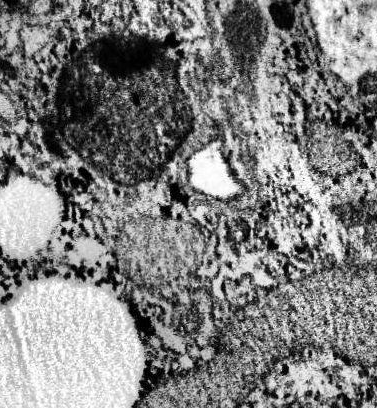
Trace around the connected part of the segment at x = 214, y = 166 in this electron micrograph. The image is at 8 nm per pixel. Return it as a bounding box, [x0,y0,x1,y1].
[187,140,241,200]

